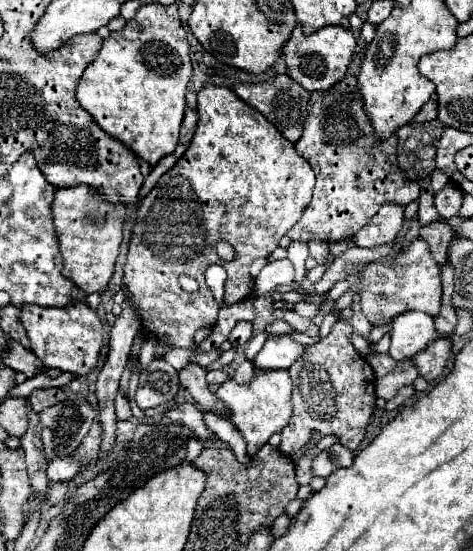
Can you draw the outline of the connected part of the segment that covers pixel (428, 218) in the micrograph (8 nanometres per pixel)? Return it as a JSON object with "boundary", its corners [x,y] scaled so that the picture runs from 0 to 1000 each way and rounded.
{"boundary":[[[890,338],[890,352],[886,352],[886,407],[890,410],[903,410],[903,407],[915,407],[915,403],[949,403],[941,396],[928,392],[928,385],[920,381],[915,374],[915,348],[903,341],[903,338]]]}

